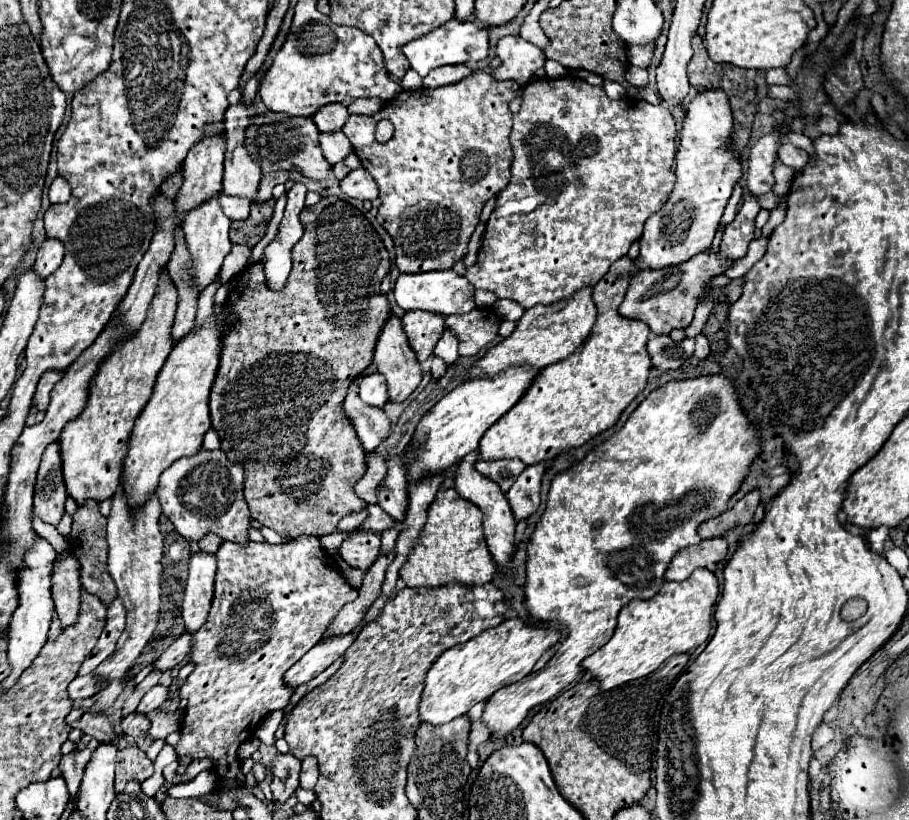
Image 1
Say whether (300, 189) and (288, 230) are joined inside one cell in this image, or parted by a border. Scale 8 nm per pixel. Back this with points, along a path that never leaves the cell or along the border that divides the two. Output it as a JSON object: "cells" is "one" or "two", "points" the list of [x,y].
{"cells":"one","points":[[298,199],[292,221]]}

